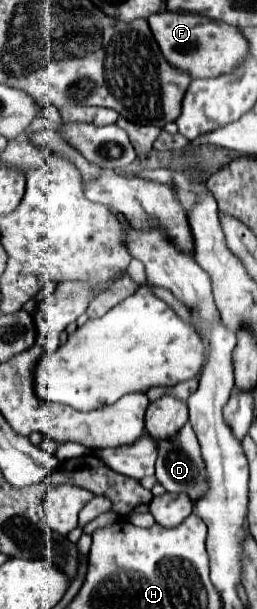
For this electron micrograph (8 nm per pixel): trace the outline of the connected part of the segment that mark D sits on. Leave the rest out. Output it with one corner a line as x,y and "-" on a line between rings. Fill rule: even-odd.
183,425
175,437
157,439
157,481
169,493
187,493
193,501
201,497
201,489
205,489
205,465
199,455
199,443
191,429
191,425

